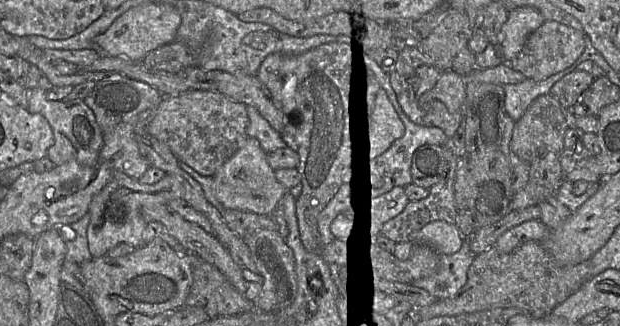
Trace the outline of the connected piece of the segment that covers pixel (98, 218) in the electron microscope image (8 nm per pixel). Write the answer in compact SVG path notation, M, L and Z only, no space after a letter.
M120 171L115 172L89 205L87 239L90 254L93 258L104 256L111 248L121 243L130 244L134 248L143 246L142 234L147 223L141 216L141 209L167 205L170 200L184 198L184 194L185 187L182 181L172 174L166 174L155 184L143 184Z

